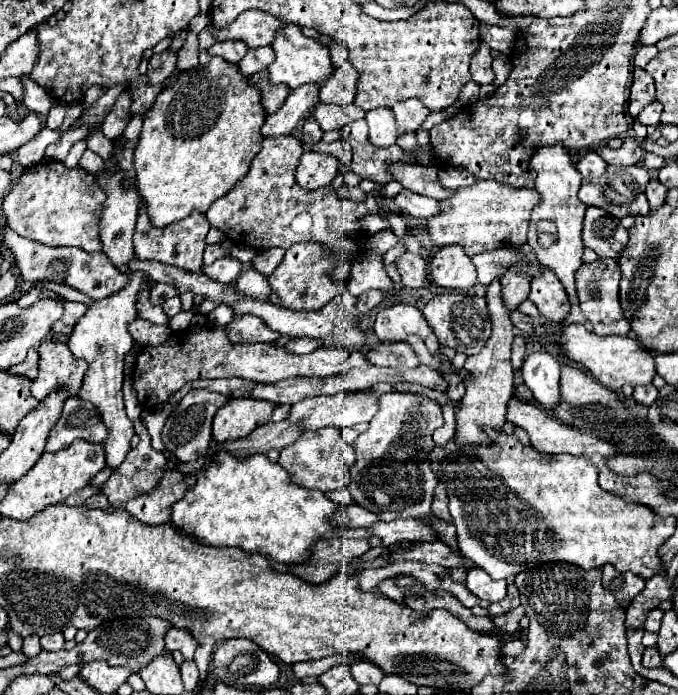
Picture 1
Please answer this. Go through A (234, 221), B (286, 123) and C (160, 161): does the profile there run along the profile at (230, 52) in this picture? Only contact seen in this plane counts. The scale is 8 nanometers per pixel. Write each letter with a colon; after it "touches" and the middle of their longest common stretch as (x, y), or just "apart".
A: apart
B: apart
C: touches (225, 59)

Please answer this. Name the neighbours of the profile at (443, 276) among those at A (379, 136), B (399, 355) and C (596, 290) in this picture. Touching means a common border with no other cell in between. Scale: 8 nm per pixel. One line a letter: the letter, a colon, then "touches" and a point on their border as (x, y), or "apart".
A: apart
B: apart
C: apart

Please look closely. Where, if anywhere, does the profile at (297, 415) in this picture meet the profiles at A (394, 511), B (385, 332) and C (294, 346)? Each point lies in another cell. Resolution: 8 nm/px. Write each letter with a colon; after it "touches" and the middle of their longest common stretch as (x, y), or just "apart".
A: touches (376, 411)
B: apart
C: apart

